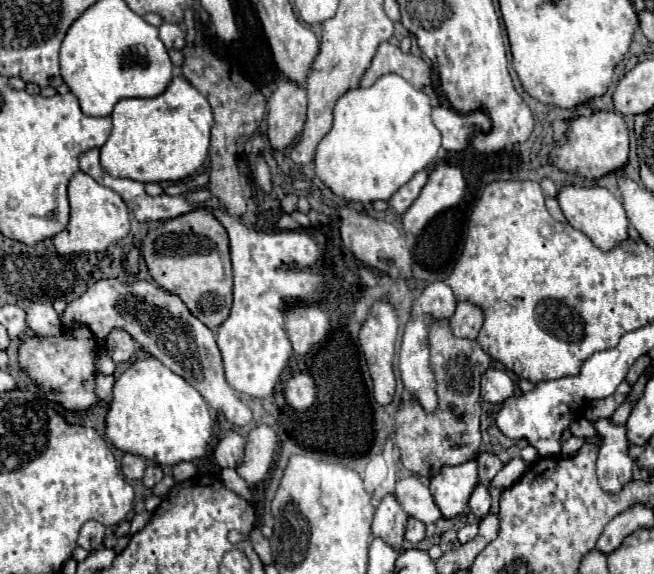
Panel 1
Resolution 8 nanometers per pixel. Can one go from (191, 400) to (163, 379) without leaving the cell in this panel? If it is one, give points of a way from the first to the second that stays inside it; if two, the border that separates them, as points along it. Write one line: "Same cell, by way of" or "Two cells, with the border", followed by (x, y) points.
Same cell, by way of (174, 393)

